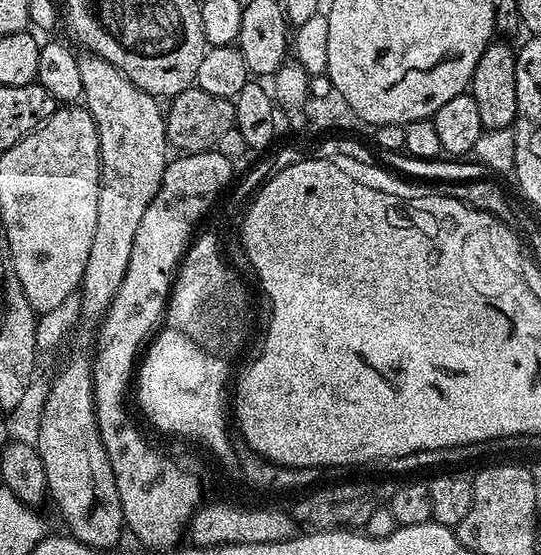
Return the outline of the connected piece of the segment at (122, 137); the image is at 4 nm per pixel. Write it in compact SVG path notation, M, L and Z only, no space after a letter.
M83 55L80 56L79 66L83 84L81 101L91 113L99 140L97 228L93 231L93 247L89 247L89 263L85 263L83 272L81 317L84 322L98 323L103 320L108 307L111 306L113 295L117 295L121 279L125 279L125 271L129 267L129 255L133 252L133 235L137 235L137 227L141 223L141 218L145 216L145 207L153 203L153 195L157 195L157 187L161 187L161 179L165 175L165 167L169 160L169 146L167 119L156 98L141 91L141 87L137 87L124 73L117 71L117 67L113 67L105 59L94 55Z

